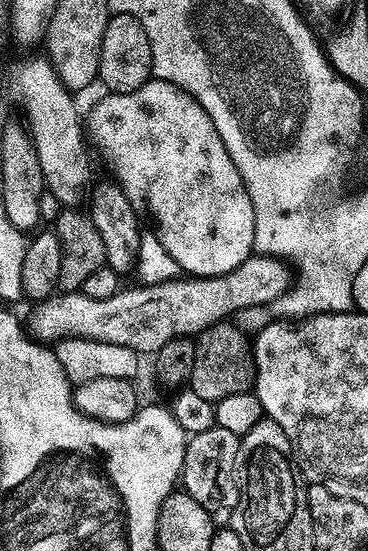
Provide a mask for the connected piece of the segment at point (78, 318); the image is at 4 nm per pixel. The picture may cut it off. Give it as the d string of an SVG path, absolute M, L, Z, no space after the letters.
M254 253L227 275L189 275L155 285L139 285L137 289L127 287L111 299L88 299L80 291L57 293L34 306L27 327L43 343L56 343L67 337L91 338L127 347L139 355L155 355L175 336L198 336L202 330L220 324L242 308L267 306L285 296L293 283L290 269L290 264L282 258Z

